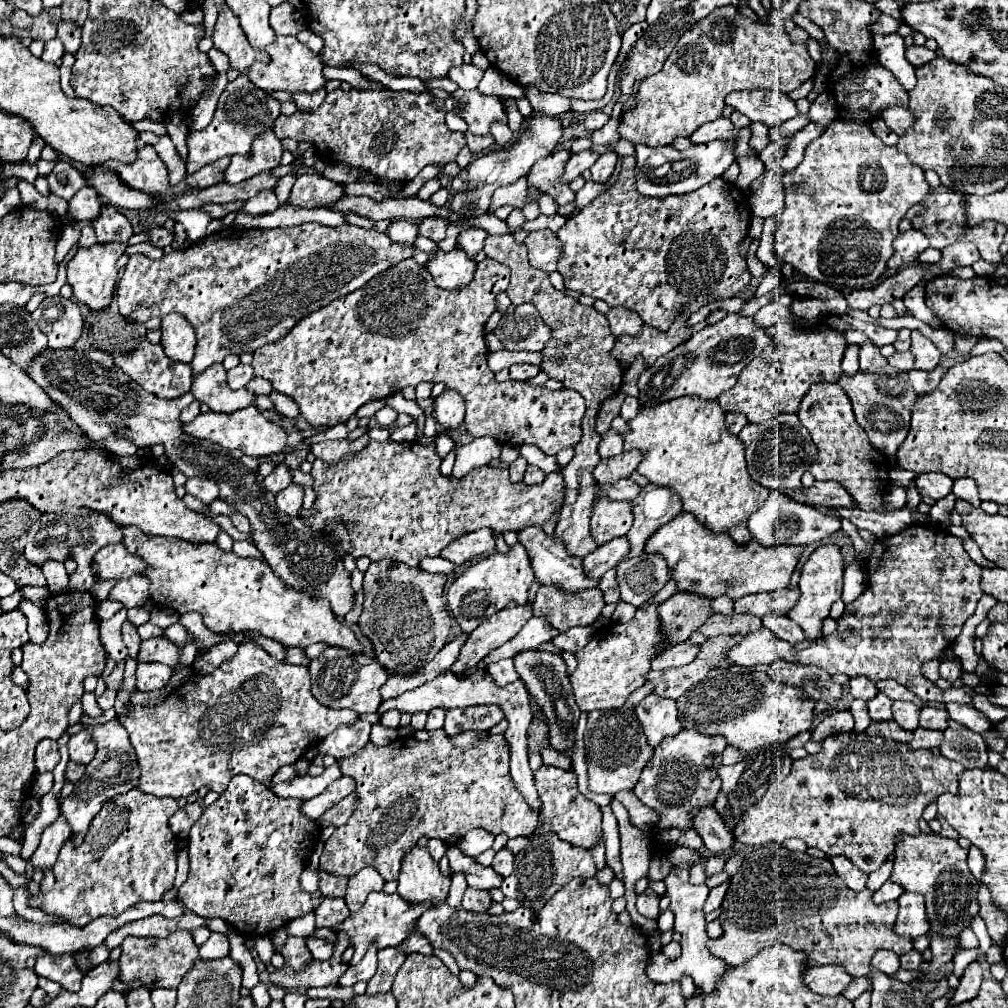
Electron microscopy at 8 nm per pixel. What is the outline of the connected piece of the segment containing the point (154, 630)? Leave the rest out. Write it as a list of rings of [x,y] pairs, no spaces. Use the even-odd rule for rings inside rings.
[[[143,623],[141,627],[137,627],[137,631],[139,631],[141,639],[153,639],[153,637],[161,637],[163,635],[163,629],[155,627],[151,623]]]

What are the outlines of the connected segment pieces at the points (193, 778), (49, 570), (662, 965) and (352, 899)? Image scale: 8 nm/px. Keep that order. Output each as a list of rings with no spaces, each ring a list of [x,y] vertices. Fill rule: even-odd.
[[[241,643],[237,655],[209,675],[191,673],[189,679],[173,689],[173,693],[157,707],[131,705],[127,715],[119,721],[129,733],[129,741],[137,753],[141,769],[139,789],[157,797],[187,797],[199,787],[223,793],[231,777],[245,773],[263,785],[283,767],[293,765],[303,757],[305,749],[325,739],[339,725],[351,725],[359,715],[351,709],[327,709],[319,705],[309,691],[309,673],[305,665],[285,665],[273,659],[255,643]]]
[[[47,561],[41,565],[43,575],[47,579],[47,587],[51,593],[65,593],[69,583],[69,573],[65,571],[65,565],[61,561]]]
[[[679,865],[673,867],[671,873],[665,877],[665,895],[671,899],[671,911],[675,913],[675,927],[673,931],[681,933],[681,949],[683,953],[675,959],[675,961],[664,960],[663,953],[655,954],[651,957],[649,965],[647,965],[647,975],[653,981],[679,981],[681,975],[691,975],[695,985],[703,991],[713,991],[713,983],[719,979],[719,975],[723,975],[723,969],[727,967],[721,959],[709,959],[709,951],[705,947],[707,941],[707,933],[705,933],[705,913],[703,913],[703,903],[707,899],[707,885],[691,885],[689,883],[689,867],[687,865]]]
[[[363,867],[361,871],[357,871],[353,877],[349,877],[349,885],[347,885],[347,895],[345,895],[345,903],[349,907],[349,911],[359,911],[363,901],[367,899],[367,895],[371,891],[381,891],[383,889],[383,877],[371,867]]]

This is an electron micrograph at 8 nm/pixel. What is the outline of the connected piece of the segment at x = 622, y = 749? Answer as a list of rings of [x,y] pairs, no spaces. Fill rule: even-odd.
[[[633,709],[591,711],[585,731],[585,759],[587,759],[587,783],[591,793],[617,795],[619,791],[631,791],[639,779],[643,767],[651,759],[651,747],[647,747],[643,729],[635,721]]]

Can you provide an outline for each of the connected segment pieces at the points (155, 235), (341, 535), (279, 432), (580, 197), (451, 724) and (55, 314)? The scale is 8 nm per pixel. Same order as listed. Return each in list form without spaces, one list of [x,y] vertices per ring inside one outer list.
[[[149,227],[147,229],[147,233],[151,235],[151,243],[155,245],[155,247],[169,247],[173,241],[175,241],[175,233],[173,231],[167,231],[165,227]]]
[[[371,441],[361,453],[357,453],[357,455],[353,455],[353,457],[349,457],[349,459],[345,459],[341,465],[337,465],[337,467],[331,467],[331,465],[327,465],[327,463],[323,463],[321,459],[315,459],[313,461],[313,469],[311,469],[311,473],[313,473],[313,491],[315,491],[315,501],[313,501],[313,515],[309,515],[309,517],[303,517],[303,521],[305,521],[305,525],[309,525],[311,529],[315,529],[315,531],[321,531],[323,535],[327,535],[329,537],[329,541],[335,545],[335,549],[341,553],[341,557],[345,557],[345,555],[351,555],[353,559],[359,559],[359,557],[369,557],[373,563],[377,563],[377,561],[381,561],[381,559],[393,559],[393,561],[399,561],[399,563],[405,563],[405,565],[409,565],[409,567],[419,567],[419,563],[421,563],[421,559],[423,557],[437,557],[447,545],[451,545],[455,539],[459,539],[459,537],[463,537],[463,535],[467,535],[467,533],[473,533],[473,531],[477,531],[477,529],[483,529],[483,527],[487,527],[487,529],[491,529],[491,531],[495,531],[495,533],[507,533],[507,531],[523,531],[525,527],[537,527],[537,525],[541,525],[555,509],[561,509],[561,503],[563,503],[563,475],[561,473],[549,473],[547,477],[545,477],[545,481],[541,483],[541,485],[525,485],[525,483],[511,483],[509,481],[509,473],[507,473],[507,469],[501,469],[501,467],[493,467],[493,465],[483,465],[483,467],[477,467],[477,469],[473,469],[473,471],[469,471],[465,477],[461,477],[461,479],[457,479],[457,477],[453,477],[453,475],[449,475],[449,477],[445,477],[445,475],[441,475],[441,471],[439,471],[439,465],[441,465],[441,457],[437,455],[437,449],[435,449],[435,443],[429,443],[429,445],[423,445],[423,443],[395,443],[395,441],[391,441],[391,443],[375,443],[375,441]]]
[[[245,407],[241,411],[233,411],[233,413],[201,413],[199,417],[195,417],[191,423],[185,423],[187,433],[191,433],[193,437],[199,439],[209,439],[221,447],[227,449],[239,449],[245,455],[251,457],[265,457],[265,455],[273,455],[273,453],[283,453],[287,451],[287,433],[281,425],[269,421],[263,417],[263,413],[257,407]]]
[[[619,156],[614,173],[611,175],[611,179],[609,179],[605,185],[603,185],[603,183],[595,183],[595,181],[587,181],[587,183],[585,183],[585,187],[583,187],[583,189],[577,193],[575,205],[577,205],[579,209],[583,209],[583,207],[585,207],[585,205],[589,205],[589,203],[591,203],[595,197],[599,197],[601,193],[605,193],[605,191],[607,191],[607,189],[609,189],[609,187],[611,187],[611,185],[617,181],[621,170],[621,163],[622,157]]]
[[[477,705],[467,709],[449,709],[445,717],[445,733],[457,735],[469,729],[475,731],[489,731],[493,725],[497,725],[505,717],[503,709],[499,705]]]
[[[59,295],[45,297],[43,303],[31,313],[37,327],[47,335],[51,349],[73,347],[83,335],[83,319],[79,305]]]

